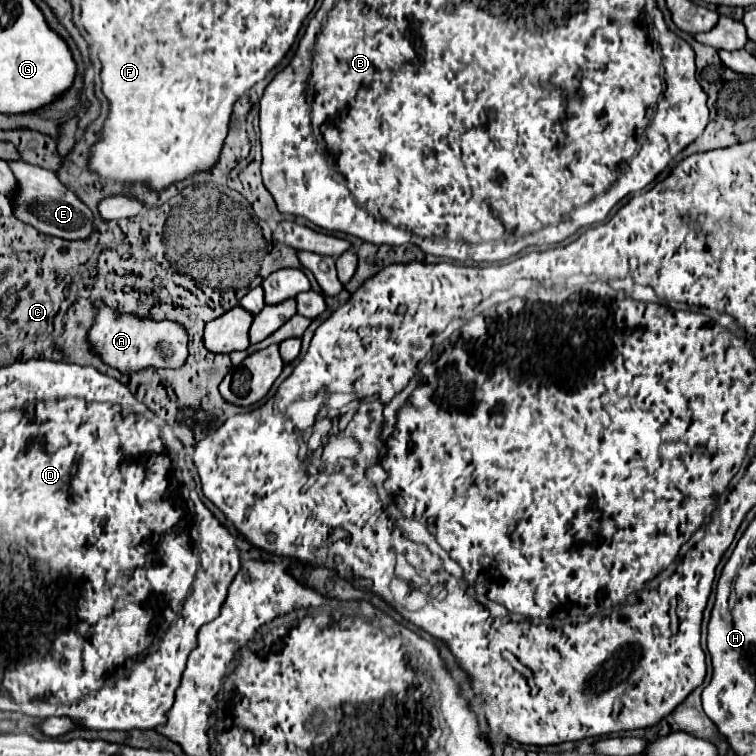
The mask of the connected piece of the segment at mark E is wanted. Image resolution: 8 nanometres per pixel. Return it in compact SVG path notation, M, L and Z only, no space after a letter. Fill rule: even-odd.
M12 161L10 163L12 173L18 179L18 193L14 197L14 215L20 221L26 221L28 225L36 227L40 233L64 237L66 241L78 241L78 239L88 239L94 233L94 213L86 203L78 199L74 191L64 187L54 171L28 165L24 161Z

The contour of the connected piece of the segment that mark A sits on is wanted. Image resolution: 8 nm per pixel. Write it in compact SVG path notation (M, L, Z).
M104 303L98 305L98 315L88 331L88 339L96 355L102 357L104 363L116 367L120 373L130 375L134 371L146 367L182 367L188 357L188 337L182 325L172 321L152 321L152 319L136 319L132 315L118 315L114 309L106 307Z

